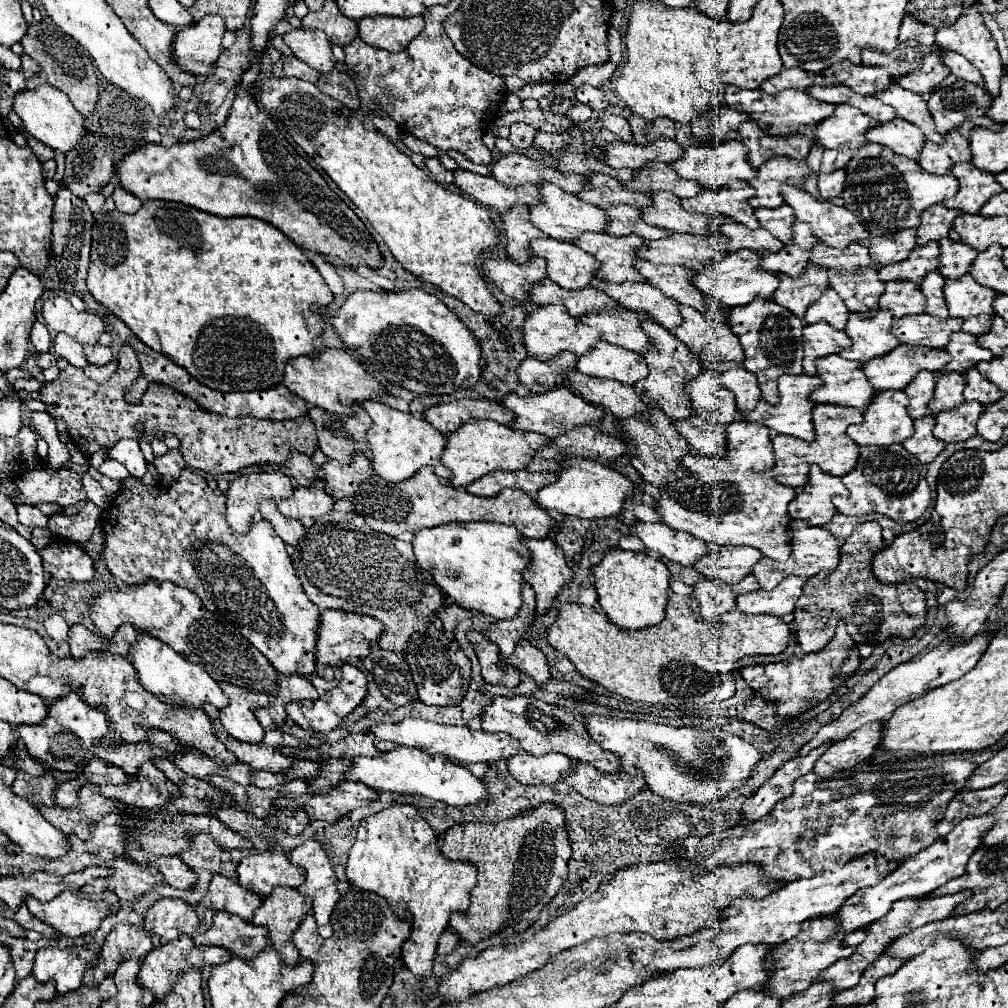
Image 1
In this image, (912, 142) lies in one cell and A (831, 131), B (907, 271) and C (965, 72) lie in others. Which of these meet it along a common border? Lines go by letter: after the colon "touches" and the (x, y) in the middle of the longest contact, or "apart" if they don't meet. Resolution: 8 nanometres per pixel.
A: touches (869, 130)
B: apart
C: apart

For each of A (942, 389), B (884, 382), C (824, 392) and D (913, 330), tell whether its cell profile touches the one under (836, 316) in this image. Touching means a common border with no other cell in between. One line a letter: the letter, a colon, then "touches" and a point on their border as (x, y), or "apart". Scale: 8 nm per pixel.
A: apart
B: apart
C: apart
D: apart

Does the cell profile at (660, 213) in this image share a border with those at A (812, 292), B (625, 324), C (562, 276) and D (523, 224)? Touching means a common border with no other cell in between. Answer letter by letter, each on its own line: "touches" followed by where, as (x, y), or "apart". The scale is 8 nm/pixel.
A: apart
B: apart
C: apart
D: apart

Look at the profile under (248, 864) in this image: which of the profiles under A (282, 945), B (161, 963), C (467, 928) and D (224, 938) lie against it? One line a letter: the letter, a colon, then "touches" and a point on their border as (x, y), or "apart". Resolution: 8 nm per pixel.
A: touches (280, 886)
B: apart
C: apart
D: apart

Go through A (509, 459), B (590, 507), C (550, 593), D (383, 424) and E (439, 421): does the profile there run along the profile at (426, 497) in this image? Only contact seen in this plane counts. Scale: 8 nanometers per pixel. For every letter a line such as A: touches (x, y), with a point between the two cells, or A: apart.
A: touches (455, 486)
B: touches (539, 504)
C: touches (535, 538)
D: touches (413, 476)
E: apart

